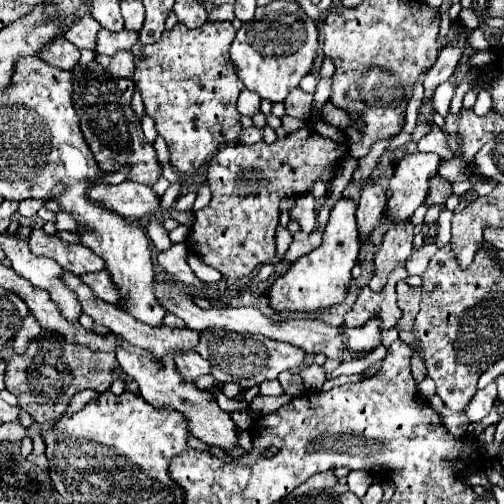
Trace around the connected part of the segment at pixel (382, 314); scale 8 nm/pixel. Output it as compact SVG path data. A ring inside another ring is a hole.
M405 267L395 269L389 275L387 285L383 287L383 291L375 293L369 287L363 287L353 309L345 315L345 325L347 327L363 327L363 323L367 323L367 319L381 319L381 329L391 329L399 317L401 311L397 304L397 293L395 293L395 285L405 279L409 273Z

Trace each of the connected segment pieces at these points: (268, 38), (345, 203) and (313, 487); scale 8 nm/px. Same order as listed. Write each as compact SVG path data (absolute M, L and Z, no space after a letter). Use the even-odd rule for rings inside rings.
M271 1L265 7L257 7L255 17L241 25L231 43L231 61L249 91L269 101L285 101L289 91L311 71L317 47L315 21L303 9L297 3Z
M339 199L331 209L327 227L323 231L323 243L307 253L305 257L291 263L285 275L277 277L267 291L269 305L275 311L321 311L343 303L347 287L351 283L351 269L357 263L359 255L359 231L355 219L357 205L351 199Z
M327 470L321 473L316 473L311 476L305 483L296 488L287 499L294 499L301 497L301 495L308 495L313 491L323 491L331 489L338 482L334 470Z

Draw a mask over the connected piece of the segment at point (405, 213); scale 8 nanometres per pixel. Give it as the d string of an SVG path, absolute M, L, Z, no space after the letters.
M417 152L395 165L386 205L386 214L394 222L409 221L413 211L423 205L431 174L438 170L440 161L436 153Z

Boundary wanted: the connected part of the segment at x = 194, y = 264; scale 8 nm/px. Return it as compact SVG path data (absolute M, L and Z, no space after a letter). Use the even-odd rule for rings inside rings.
M189 253L187 263L189 263L189 267L193 269L193 273L195 273L201 281L205 281L205 283L215 283L215 281L221 281L221 279L223 279L223 275L219 275L219 271L215 271L215 269L209 267L209 265L205 265L201 259L197 259L197 255L191 255L191 253Z

